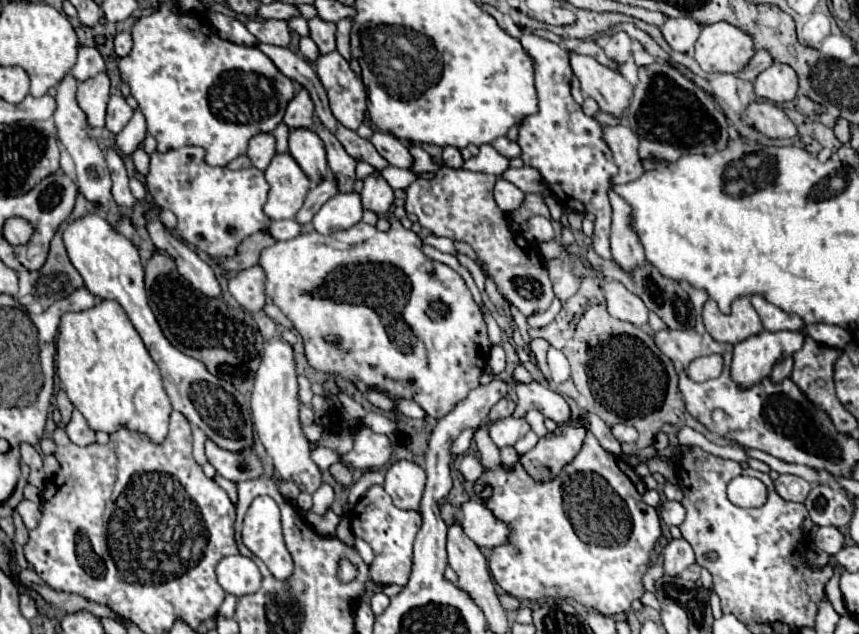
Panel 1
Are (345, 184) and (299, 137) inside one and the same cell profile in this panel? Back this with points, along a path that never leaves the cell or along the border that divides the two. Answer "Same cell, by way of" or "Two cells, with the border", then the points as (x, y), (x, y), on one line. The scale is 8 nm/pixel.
Two cells, with the border (314, 128), (316, 134), (318, 134), (318, 136), (322, 139), (323, 145), (325, 146), (328, 166), (330, 167), (331, 175)

